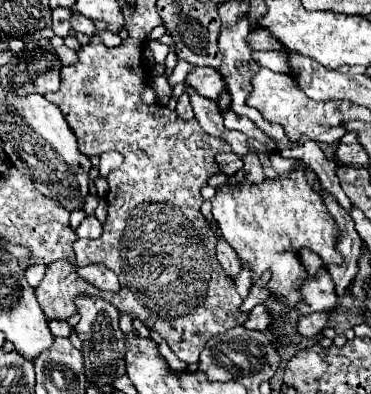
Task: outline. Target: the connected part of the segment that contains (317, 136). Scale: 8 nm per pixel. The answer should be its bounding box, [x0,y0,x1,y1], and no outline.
[246,67,346,145]

